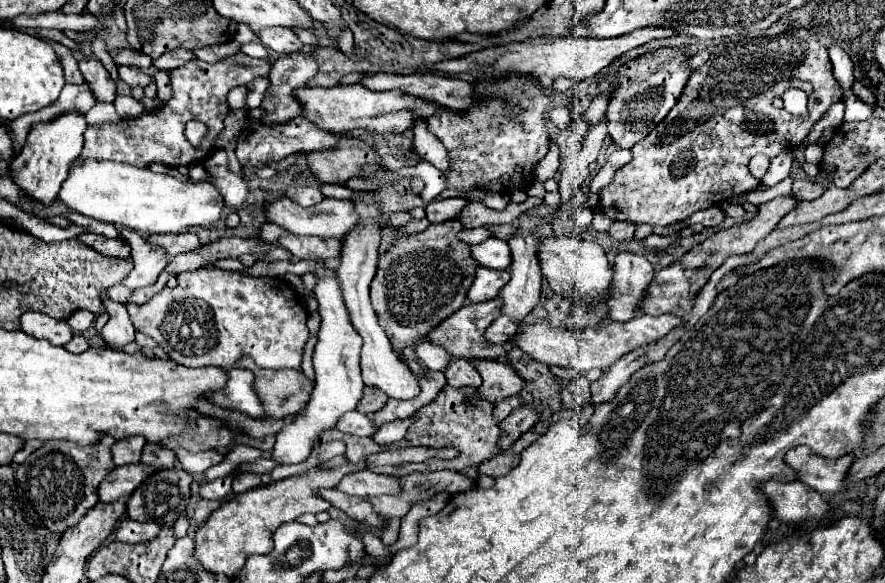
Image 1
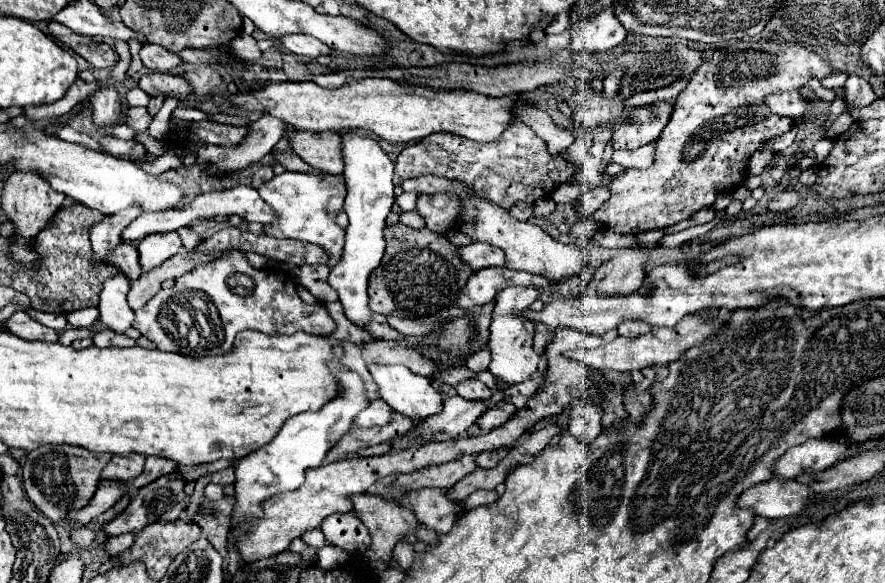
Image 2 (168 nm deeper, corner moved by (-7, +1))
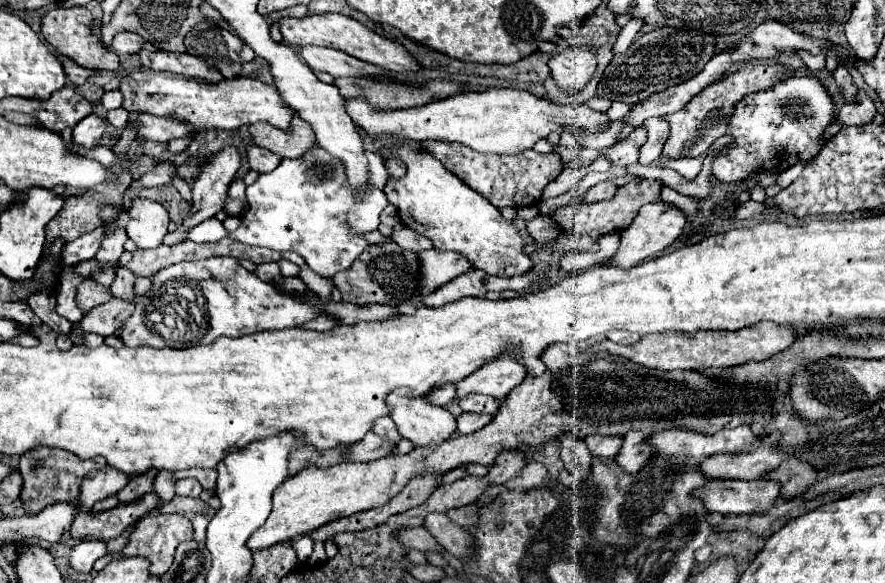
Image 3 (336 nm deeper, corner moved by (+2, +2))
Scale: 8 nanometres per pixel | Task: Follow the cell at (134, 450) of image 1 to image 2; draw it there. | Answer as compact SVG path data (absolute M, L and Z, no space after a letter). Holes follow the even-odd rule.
M131 454L131 456L113 456L111 462L103 468L101 478L109 482L125 482L129 484L133 478L137 478L143 472L145 456Z

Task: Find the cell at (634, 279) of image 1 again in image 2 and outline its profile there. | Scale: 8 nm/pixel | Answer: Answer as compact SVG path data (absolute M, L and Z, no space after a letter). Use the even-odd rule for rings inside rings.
M625 320L625 322L621 322L619 324L619 336L627 336L627 338L637 338L637 336L641 336L641 334L645 334L645 332L649 332L651 330L651 326L649 324L645 324L645 322L639 322L639 320Z

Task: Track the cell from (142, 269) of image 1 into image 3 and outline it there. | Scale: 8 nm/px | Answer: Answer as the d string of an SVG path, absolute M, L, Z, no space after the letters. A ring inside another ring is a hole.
M136 197L132 205L132 223L126 227L128 237L136 243L138 249L156 249L162 245L162 239L168 233L168 211L160 203L142 197Z

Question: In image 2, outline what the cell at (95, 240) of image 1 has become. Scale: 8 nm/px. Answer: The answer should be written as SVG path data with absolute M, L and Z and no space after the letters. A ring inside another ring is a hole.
M121 242L113 254L107 258L109 264L117 264L117 268L121 268L121 272L129 278L129 280L137 280L141 276L141 264L137 260L137 248L129 242Z

